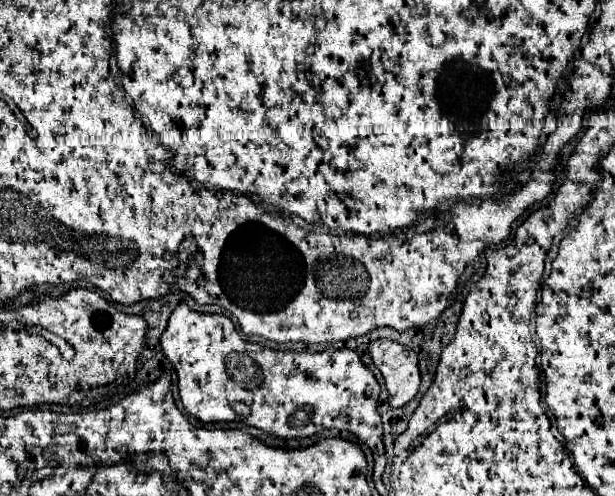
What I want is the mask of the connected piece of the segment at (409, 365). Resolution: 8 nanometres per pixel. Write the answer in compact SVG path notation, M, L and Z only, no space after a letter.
M389 339L373 341L369 345L369 353L375 367L385 379L389 391L389 405L403 407L405 403L409 403L417 395L421 385L417 353Z

